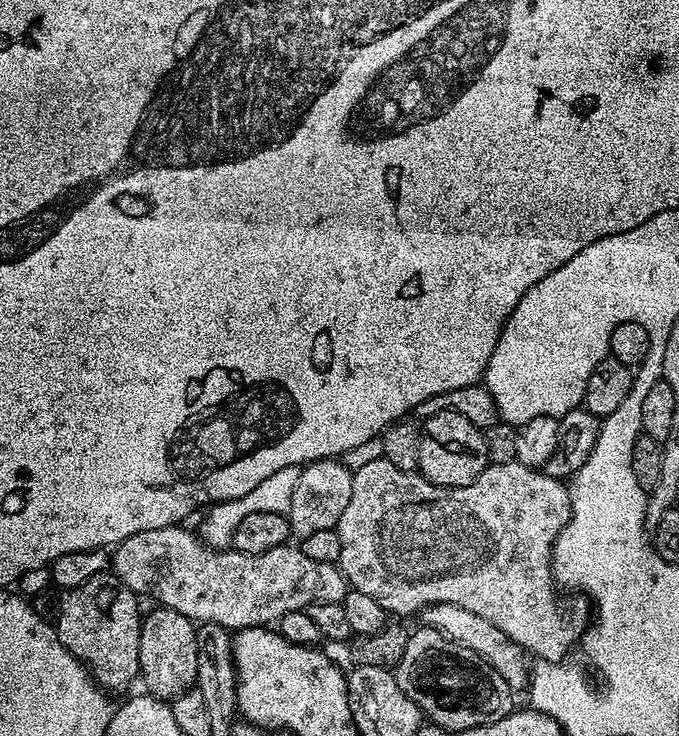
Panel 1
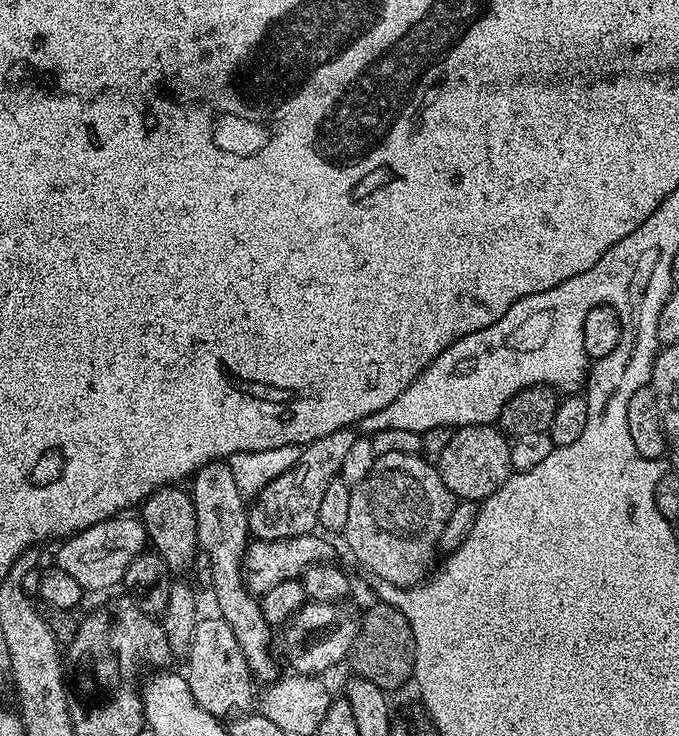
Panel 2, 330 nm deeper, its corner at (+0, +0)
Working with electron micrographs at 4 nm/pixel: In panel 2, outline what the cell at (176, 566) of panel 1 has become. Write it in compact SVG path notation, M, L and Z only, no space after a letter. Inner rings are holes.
M121 514L67 537L57 547L60 549L56 552L55 563L77 580L78 586L89 593L100 592L103 588L114 587L115 584L117 587L123 581L130 562L134 562L134 558L138 558L148 547L148 535L143 520L132 514Z

